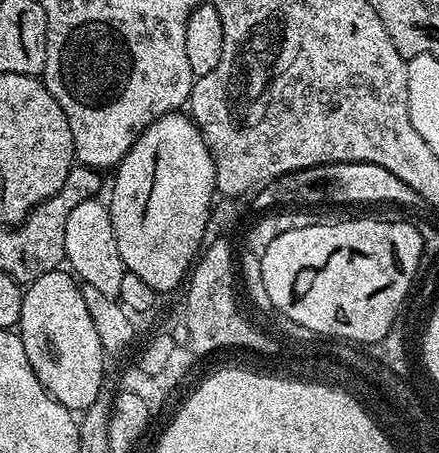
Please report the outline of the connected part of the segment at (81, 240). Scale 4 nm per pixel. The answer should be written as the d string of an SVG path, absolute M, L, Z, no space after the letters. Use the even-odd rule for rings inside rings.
M99 197L88 198L66 220L66 248L64 257L71 273L84 286L98 288L106 296L119 299L122 276L126 273L122 255L118 252L118 240L114 240L114 228L107 205Z

